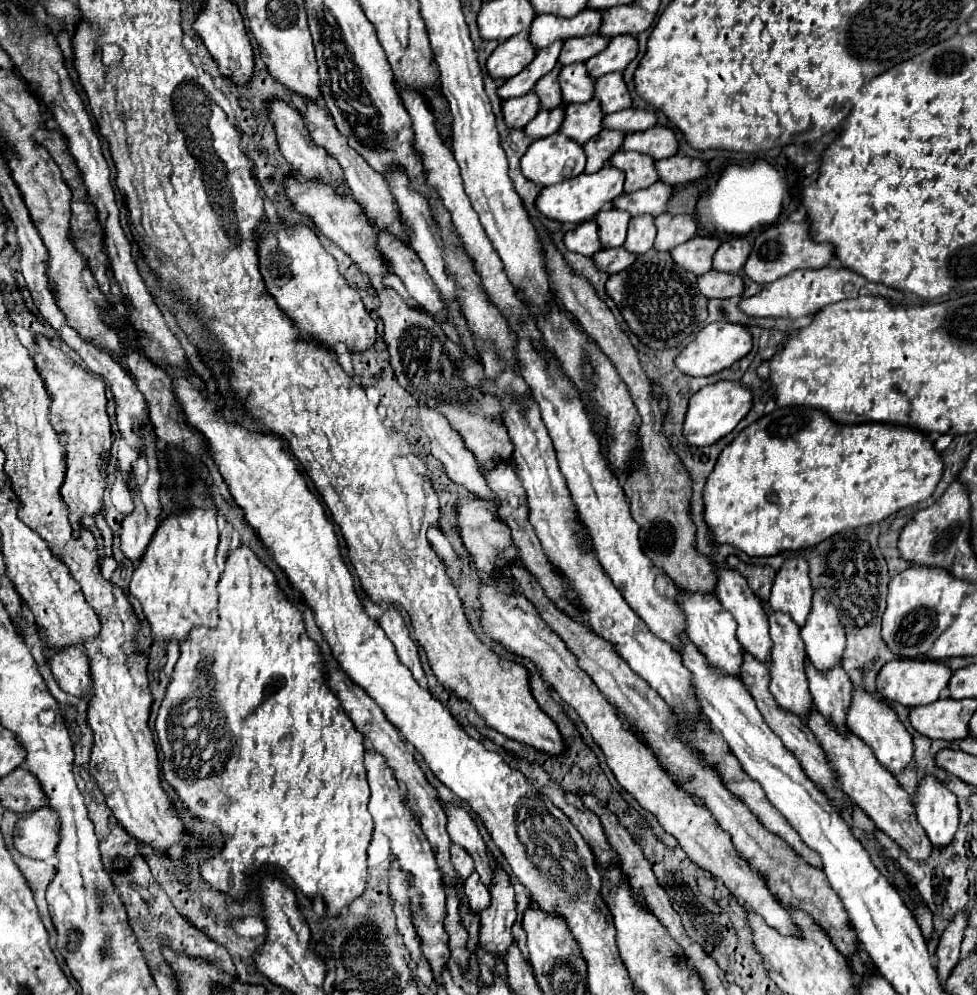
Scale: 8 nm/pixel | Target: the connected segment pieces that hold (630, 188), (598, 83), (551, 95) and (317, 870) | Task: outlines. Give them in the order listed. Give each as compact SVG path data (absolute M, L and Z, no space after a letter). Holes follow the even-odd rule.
M619 150L609 158L609 164L625 172L625 192L637 192L657 182L657 174L655 174L651 156Z
M611 72L595 80L595 100L601 104L603 114L613 114L631 106L631 96L621 72Z
M557 64L555 70L551 74L545 74L533 88L533 92L539 96L541 110L553 110L563 102L561 94L559 94L559 82L555 78L555 74L559 74L559 70L561 70L561 66Z
M239 546L237 550L229 552L229 558L225 562L225 572L219 582L219 630L191 630L191 638L183 642L179 662L175 664L173 680L167 688L165 700L159 708L157 716L157 736L159 746L163 752L163 778L175 788L181 802L187 806L189 814L195 822L209 822L222 834L225 842L221 850L211 852L211 856L199 860L199 874L203 882L207 882L213 890L223 892L231 896L233 900L243 900L251 888L253 876L259 872L261 866L275 866L281 868L283 874L287 874L293 884L313 902L315 898L321 898L325 904L325 910L333 916L337 916L345 906L349 906L355 898L359 898L367 886L367 848L371 842L373 822L371 814L367 810L369 802L369 786L363 770L363 734L359 734L351 722L351 718L341 708L337 696L327 688L325 672L321 666L321 650L317 642L313 642L307 636L301 612L285 598L285 594L277 588L273 572L257 560L257 556L247 548ZM251 792L257 792L261 796L251 796Z

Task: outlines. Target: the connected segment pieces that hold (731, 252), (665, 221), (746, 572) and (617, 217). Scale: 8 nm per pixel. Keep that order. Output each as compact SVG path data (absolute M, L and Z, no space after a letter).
M733 238L729 242L723 242L713 256L713 268L717 272L739 272L749 252L751 242L745 238Z
M659 214L655 218L657 226L657 238L653 248L659 252L669 252L675 246L691 240L697 232L697 224L689 216L671 216L671 214Z
M735 556L727 558L727 566L737 570L739 574L743 574L749 582L749 588L753 590L753 594L757 598L761 598L763 602L769 600L769 594L771 594L771 586L773 586L773 580L775 580L775 570L769 568L769 574L763 574L763 566L751 566L751 564L743 564L741 560L737 560Z
M603 208L597 214L595 222L599 226L599 242L603 250L623 246L629 220L631 220L631 214L621 210L611 210L611 208Z

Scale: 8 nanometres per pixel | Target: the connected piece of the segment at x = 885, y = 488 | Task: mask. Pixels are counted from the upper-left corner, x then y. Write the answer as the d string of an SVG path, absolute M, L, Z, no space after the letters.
M775 408L747 426L719 454L703 488L703 520L717 544L729 544L751 558L775 556L815 546L849 528L875 524L901 508L927 500L943 474L931 436L878 422L837 424L807 408Z

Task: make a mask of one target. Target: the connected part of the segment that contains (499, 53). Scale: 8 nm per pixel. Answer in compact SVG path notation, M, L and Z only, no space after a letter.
M523 34L511 36L507 42L499 44L487 58L487 72L495 80L511 78L519 74L519 70L523 70L523 66L527 66L527 62L531 62L535 54L537 50L531 50L531 46L527 46L527 38L523 38Z

